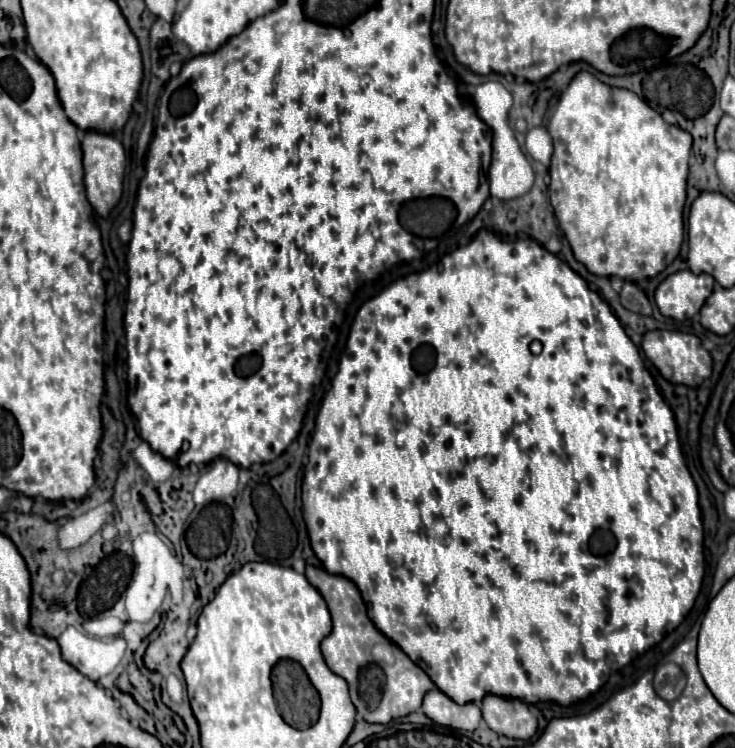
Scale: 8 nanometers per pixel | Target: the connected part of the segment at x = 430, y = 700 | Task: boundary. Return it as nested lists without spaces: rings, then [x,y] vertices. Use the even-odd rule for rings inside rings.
[[[437,688],[427,692],[421,710],[425,712],[425,716],[429,716],[433,722],[441,726],[449,726],[455,730],[467,730],[467,732],[473,732],[483,720],[479,704],[469,702],[461,706]]]

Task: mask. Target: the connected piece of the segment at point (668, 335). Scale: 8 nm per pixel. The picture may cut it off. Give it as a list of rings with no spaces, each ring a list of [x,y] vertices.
[[[653,330],[643,336],[641,348],[643,348],[645,356],[653,362],[653,366],[661,372],[661,376],[671,384],[685,384],[689,388],[695,388],[695,386],[701,386],[703,380],[711,376],[711,356],[701,346],[699,338],[693,334]]]

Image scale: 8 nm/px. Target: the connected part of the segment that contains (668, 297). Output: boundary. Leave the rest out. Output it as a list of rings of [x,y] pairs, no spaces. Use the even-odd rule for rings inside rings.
[[[679,270],[659,284],[655,302],[663,316],[673,320],[687,320],[687,316],[693,318],[701,310],[713,286],[715,280],[707,274],[695,276],[691,270]]]

